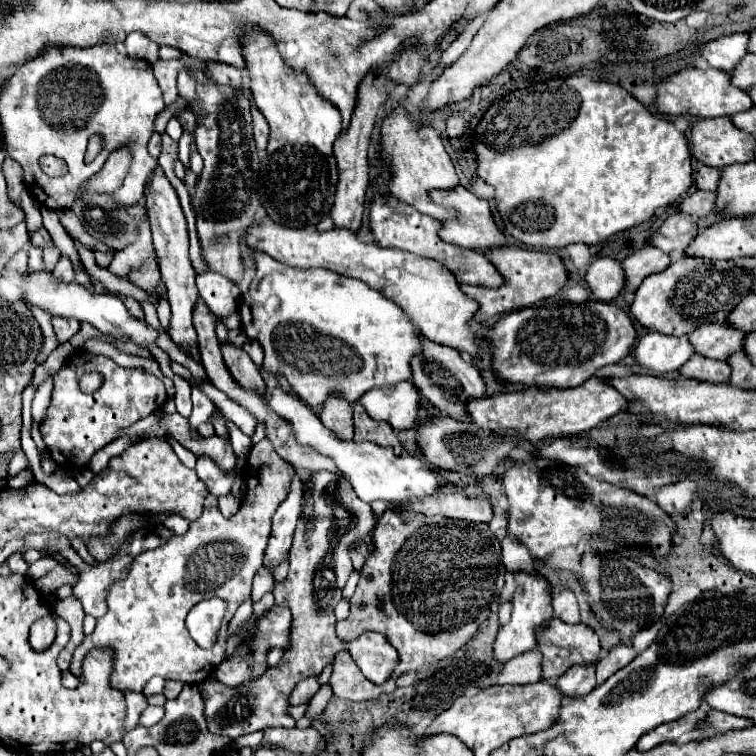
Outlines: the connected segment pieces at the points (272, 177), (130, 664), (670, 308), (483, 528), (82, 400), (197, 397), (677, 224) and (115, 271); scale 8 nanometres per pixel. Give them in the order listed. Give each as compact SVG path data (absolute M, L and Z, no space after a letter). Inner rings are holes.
M252 23L244 25L242 57L250 77L250 91L256 107L270 125L270 141L260 165L258 197L272 221L280 225L316 225L330 213L338 181L332 145L342 131L338 109L326 101L304 71L290 69L278 53L270 33Z
M268 439L252 445L246 467L248 491L234 517L222 517L218 499L208 495L202 517L190 523L188 533L174 535L166 545L140 553L132 561L128 577L114 583L110 589L108 613L98 619L96 629L86 635L84 643L74 651L70 665L72 674L80 679L86 653L92 649L109 647L114 652L111 686L120 691L142 691L154 675L176 679L188 685L198 685L214 675L216 667L226 655L226 627L232 615L226 615L218 641L208 651L194 643L184 619L188 611L202 599L220 597L232 609L236 609L250 597L252 579L262 565L262 553L270 537L272 515L290 493L294 475L294 467L274 451Z
M680 257L662 273L654 273L642 281L636 289L630 313L636 321L664 335L690 335L698 325L722 323L730 309L734 309L742 297L748 295L752 285L752 273L730 265L728 261L706 261Z
M392 509L384 511L374 533L374 551L364 563L356 593L350 601L350 617L346 621L338 621L336 633L342 641L354 641L366 631L384 633L390 645L398 651L398 665L384 685L376 685L362 675L350 653L342 651L334 657L332 677L328 681L334 695L350 701L376 699L382 693L394 691L398 675L414 671L424 663L440 661L454 655L476 635L480 623L490 613L490 605L498 601L504 585L504 573L506 569L502 563L500 541L494 537L494 533L486 523L450 521L446 517L426 519L424 515L418 515L416 521L406 525Z
M88 351L72 353L62 369L54 375L54 391L52 401L46 411L44 421L40 423L40 431L46 443L50 457L56 461L60 469L74 471L88 467L90 457L114 441L118 433L142 417L162 409L168 395L164 383L144 369L124 369L116 365L112 359L104 355L92 355ZM84 373L100 373L102 385L92 395L86 395L78 387L78 379Z
M192 385L192 403L194 403L194 411L188 417L188 421L190 421L190 427L196 429L200 423L210 421L210 417L214 413L214 403L196 385Z
M674 213L662 223L662 227L656 233L648 237L648 245L654 245L664 253L672 253L672 251L682 253L686 245L694 241L696 233L698 229L692 217L686 217L684 213Z
M146 221L138 227L138 241L130 245L130 249L122 249L114 255L108 271L116 277L124 277L148 295L156 295L158 299L162 293L158 291L160 283L160 271L158 271L158 261L156 253L152 247L152 237L150 237L150 227Z

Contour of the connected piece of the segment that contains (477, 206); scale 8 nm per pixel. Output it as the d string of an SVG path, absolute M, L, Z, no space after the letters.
M456 185L454 189L434 189L430 193L430 199L436 205L444 205L444 207L450 207L450 209L456 211L456 217L442 221L442 229L438 229L438 237L442 237L442 241L460 245L464 249L478 249L478 251L498 247L498 245L506 245L506 237L500 233L500 229L496 227L496 223L492 219L488 201L478 199L474 193L470 193L462 185Z

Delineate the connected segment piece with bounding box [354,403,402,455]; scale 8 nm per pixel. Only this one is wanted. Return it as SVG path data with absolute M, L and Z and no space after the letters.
M354 403L354 429L354 441L370 441L380 447L392 447L396 455L402 453L402 445L398 443L392 427L382 421L378 423L370 419L358 403Z

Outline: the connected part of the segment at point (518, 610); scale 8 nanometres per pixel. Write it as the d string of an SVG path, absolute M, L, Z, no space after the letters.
M520 571L520 573L516 573L516 583L518 583L518 587L516 587L516 593L512 599L512 605L514 605L512 619L504 627L500 627L498 637L494 641L494 649L492 649L494 661L500 661L500 663L506 663L508 659L512 659L516 655L522 655L522 653L534 649L536 647L536 627L540 627L552 619L548 581L540 575L530 575L526 571Z

